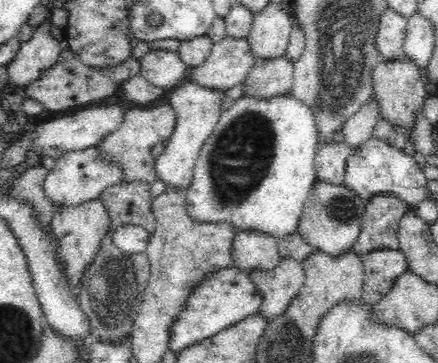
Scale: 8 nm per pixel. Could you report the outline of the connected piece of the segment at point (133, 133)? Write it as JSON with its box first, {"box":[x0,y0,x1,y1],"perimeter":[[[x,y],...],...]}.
{"box":[98,103,176,184],"perimeter":[[[170,103],[160,104],[148,109],[133,108],[126,111],[124,124],[113,133],[106,135],[98,144],[113,162],[119,164],[123,170],[123,177],[119,182],[134,182],[134,180],[153,184],[158,180],[155,171],[155,160],[150,150],[156,144],[166,141],[172,134],[176,123],[176,112]]]}

